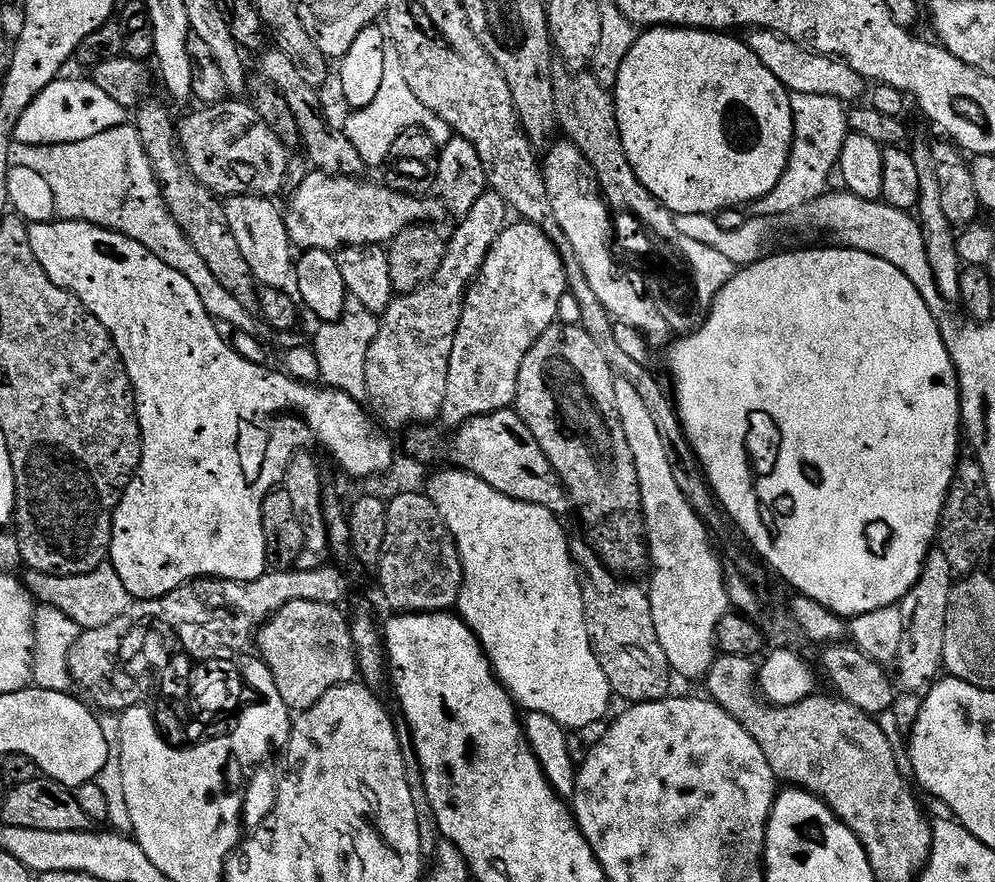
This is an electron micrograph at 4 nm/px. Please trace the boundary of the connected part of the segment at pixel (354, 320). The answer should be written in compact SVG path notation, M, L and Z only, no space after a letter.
M352 306L337 321L321 323L316 332L314 349L320 366L320 377L327 387L347 392L355 400L369 399L367 366L370 346L380 329L378 316L361 306Z

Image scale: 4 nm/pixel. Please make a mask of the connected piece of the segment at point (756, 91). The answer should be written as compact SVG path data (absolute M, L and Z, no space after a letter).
M652 26L641 31L633 42L633 48L624 60L624 66L618 70L617 85L624 86L624 92L615 93L617 124L621 128L622 146L625 147L626 158L633 166L641 184L660 203L664 204L675 215L711 213L719 214L723 208L732 208L735 204L751 205L769 195L778 184L778 180L786 170L790 158L792 137L795 134L795 122L792 120L791 95L784 83L756 57L747 43L735 40L732 34L724 30L691 28L689 26Z

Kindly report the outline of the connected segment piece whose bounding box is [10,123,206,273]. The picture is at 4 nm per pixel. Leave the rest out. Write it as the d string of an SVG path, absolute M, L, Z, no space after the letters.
M131 123L118 126L114 130L106 130L102 134L94 134L94 138L86 138L69 144L12 144L10 158L15 166L30 166L38 170L54 190L56 208L59 215L66 220L85 220L87 224L96 224L100 228L111 228L121 232L139 244L144 244L151 252L163 254L169 261L180 262L184 256L183 267L193 273L204 272L205 265L196 251L190 250L189 239L183 229L173 218L171 210L164 200L164 190L156 177L151 158L146 154L140 132Z

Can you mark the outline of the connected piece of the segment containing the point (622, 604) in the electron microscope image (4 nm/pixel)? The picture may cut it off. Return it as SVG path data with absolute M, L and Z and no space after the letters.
M581 540L571 541L572 558L577 569L582 570L588 631L592 634L596 657L612 684L613 693L632 704L665 699L673 691L674 673L666 658L666 650L662 650L658 640L658 630L654 630L654 614L650 614L647 591L641 585L639 588L636 584L627 584L624 581L627 579L617 575L596 555L591 543Z

